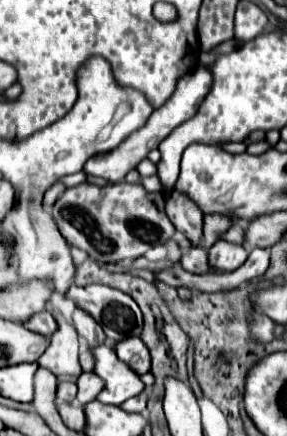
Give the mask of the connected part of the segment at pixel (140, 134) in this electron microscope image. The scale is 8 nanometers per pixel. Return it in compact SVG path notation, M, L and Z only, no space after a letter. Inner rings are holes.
M197 66L197 68L193 68L191 72L187 72L183 78L179 78L177 88L175 88L175 92L171 94L171 98L169 98L163 106L159 106L159 108L149 116L149 120L143 124L143 128L135 130L135 132L133 132L127 140L123 140L115 150L105 152L105 154L97 154L97 156L89 158L89 160L85 162L83 172L85 172L85 174L91 174L91 176L99 176L99 178L103 178L103 180L107 180L107 182L111 182L111 184L121 182L121 180L127 176L127 172L133 170L141 160L145 160L147 154L149 154L153 148L157 148L159 142L161 142L175 126L179 126L181 122L189 120L189 118L197 112L199 104L203 102L203 98L205 98L207 92L211 90L211 84L213 84L211 70L207 70L205 66Z

